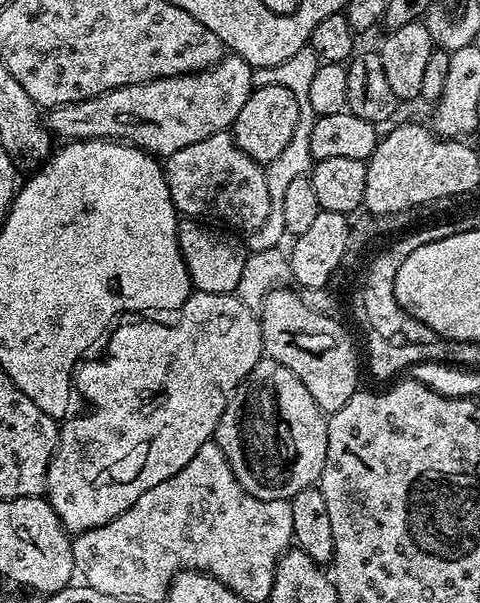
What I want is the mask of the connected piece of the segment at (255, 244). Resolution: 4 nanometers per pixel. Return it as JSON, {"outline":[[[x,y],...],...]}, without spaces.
{"outline":[[[306,46],[298,49],[298,53],[294,53],[294,57],[286,57],[286,61],[282,61],[282,65],[277,67],[257,67],[252,72],[252,82],[256,87],[282,85],[282,89],[290,89],[290,93],[294,93],[294,101],[298,101],[300,106],[300,120],[290,137],[290,141],[286,144],[286,149],[282,149],[282,153],[273,163],[267,164],[268,189],[273,204],[276,205],[273,205],[270,213],[266,213],[266,221],[262,221],[259,229],[251,232],[249,239],[252,240],[247,240],[246,243],[249,252],[268,250],[271,247],[279,248],[283,244],[282,241],[286,239],[286,232],[282,209],[278,204],[282,201],[282,197],[286,197],[288,186],[295,179],[307,176],[314,166],[314,160],[310,153],[310,131],[314,129],[318,116],[314,113],[314,109],[310,109],[310,84],[312,84],[317,66],[316,55],[311,47]]]}

